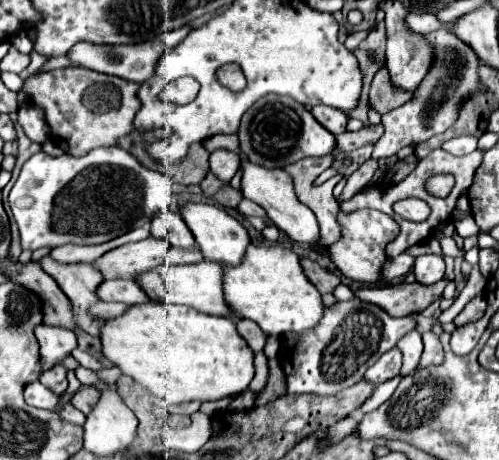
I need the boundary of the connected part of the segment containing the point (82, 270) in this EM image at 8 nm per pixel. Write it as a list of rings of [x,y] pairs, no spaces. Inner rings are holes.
[[[44,256],[40,264],[70,298],[76,314],[76,324],[90,336],[98,336],[106,320],[94,318],[90,314],[90,306],[100,302],[100,298],[96,298],[96,290],[100,282],[104,282],[100,272],[94,270],[92,264],[60,264],[50,256]]]

